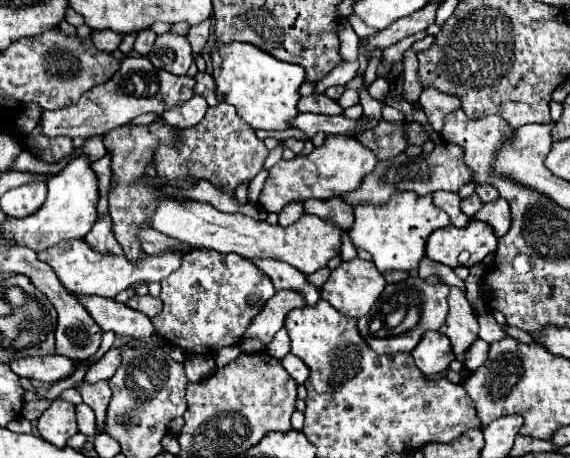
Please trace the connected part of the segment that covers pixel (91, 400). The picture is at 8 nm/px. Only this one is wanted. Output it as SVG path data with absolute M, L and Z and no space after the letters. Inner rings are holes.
M100 380L100 382L94 382L94 384L90 384L90 382L78 382L76 386L74 386L80 394L82 394L82 398L84 398L84 402L94 410L94 414L96 414L96 426L98 426L98 432L104 428L104 418L106 418L106 406L108 406L108 402L110 402L110 386L108 386L108 382L106 380Z

